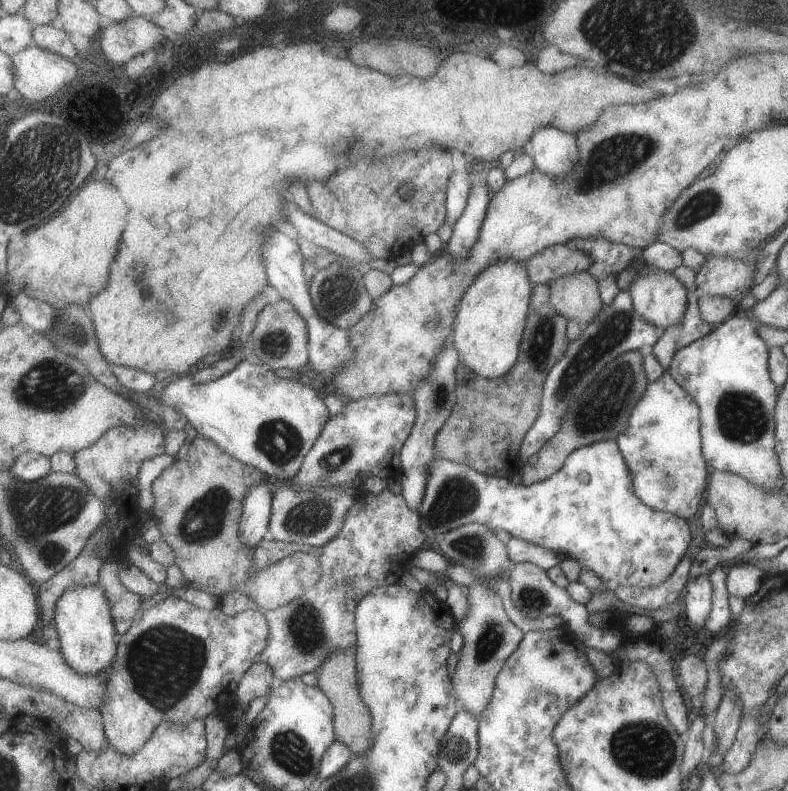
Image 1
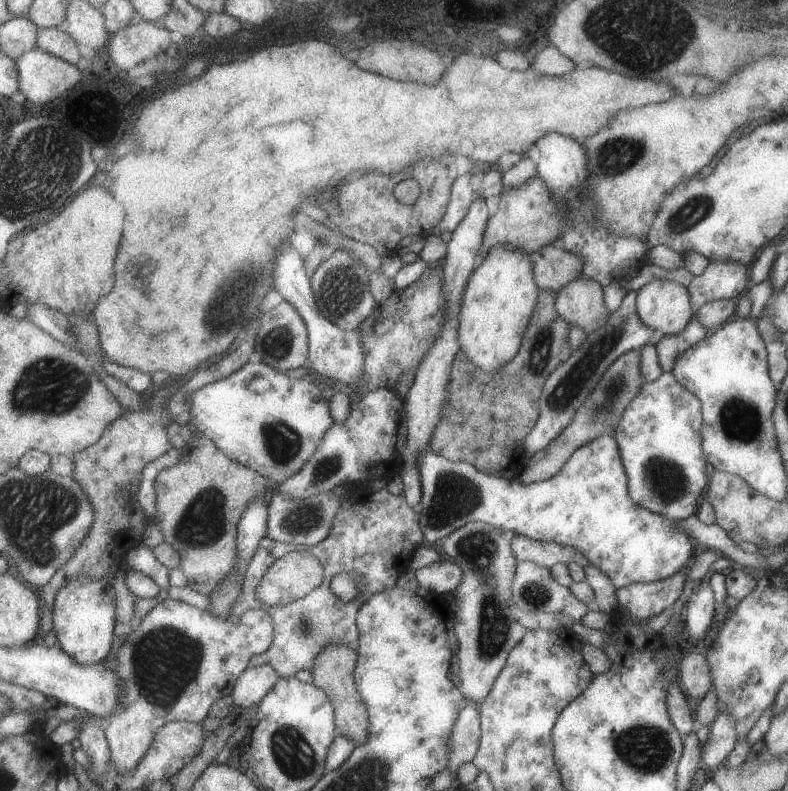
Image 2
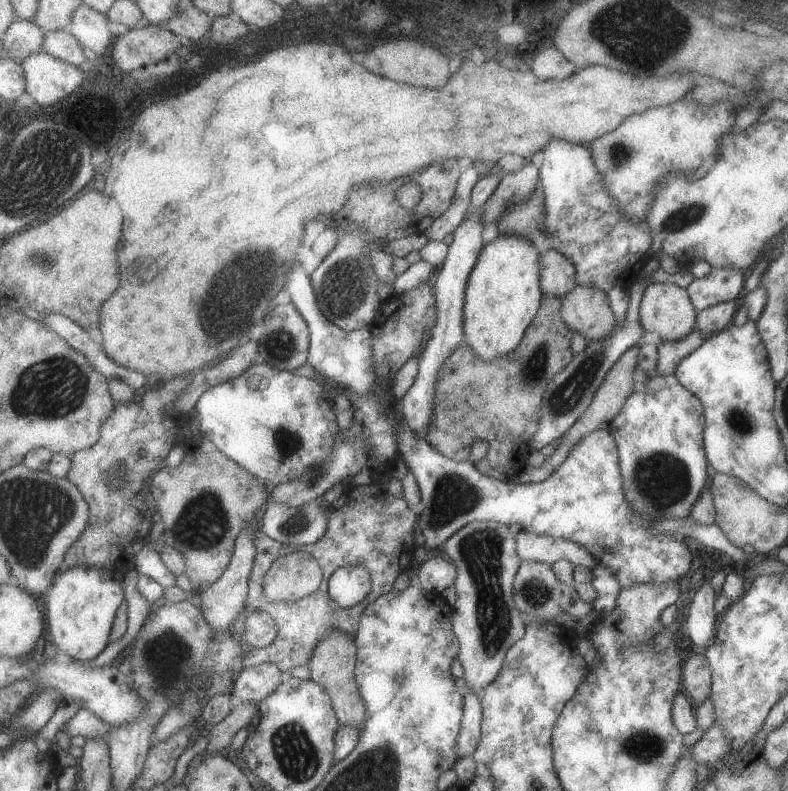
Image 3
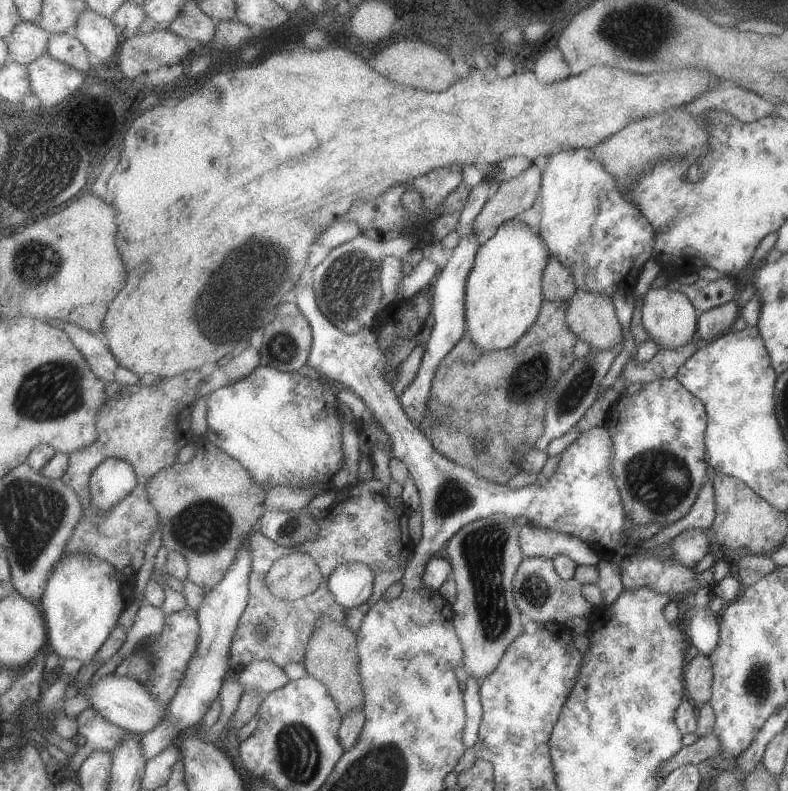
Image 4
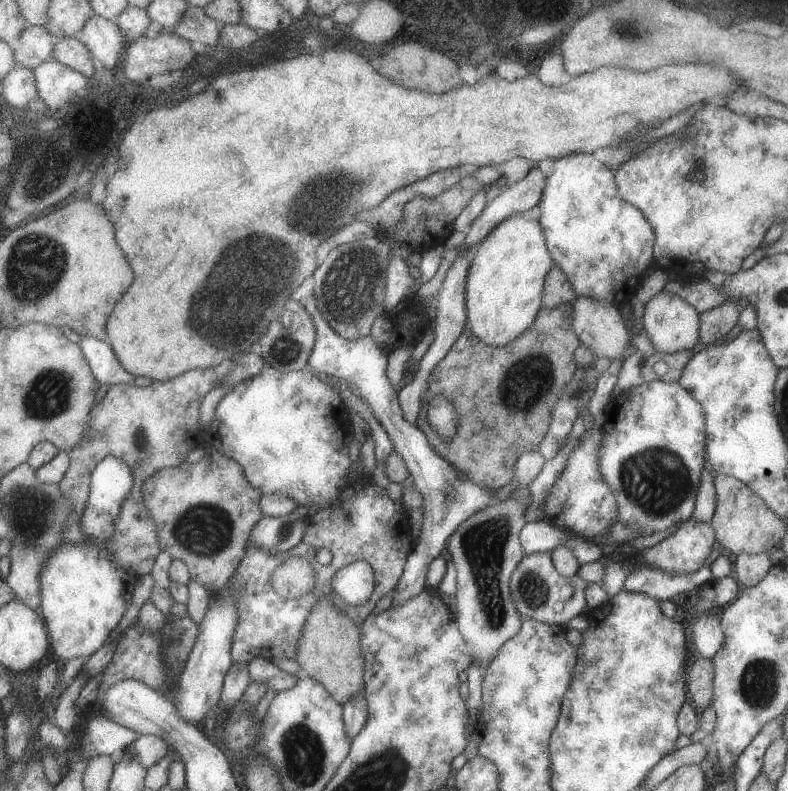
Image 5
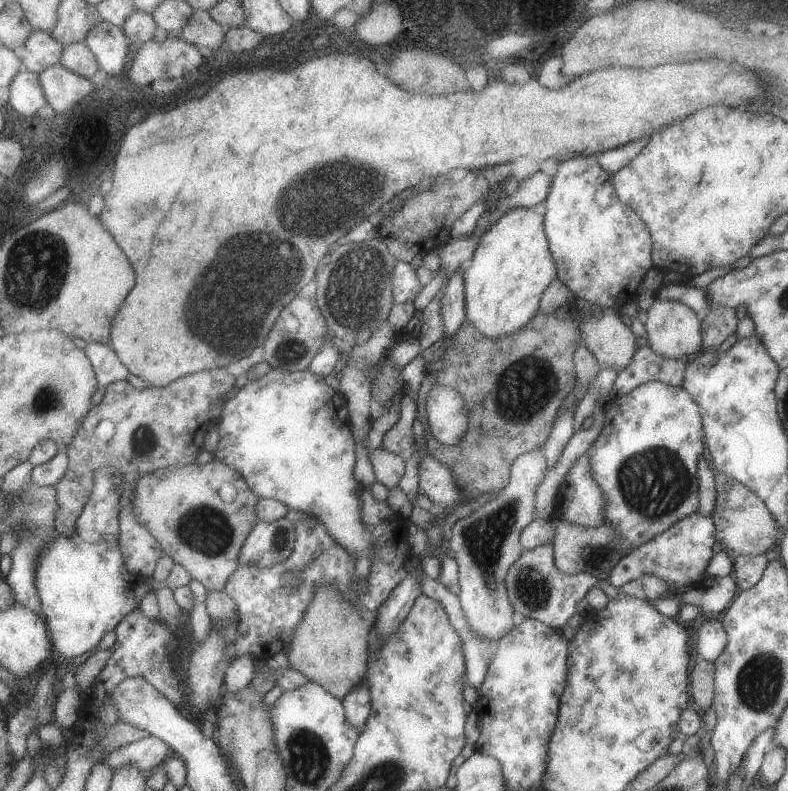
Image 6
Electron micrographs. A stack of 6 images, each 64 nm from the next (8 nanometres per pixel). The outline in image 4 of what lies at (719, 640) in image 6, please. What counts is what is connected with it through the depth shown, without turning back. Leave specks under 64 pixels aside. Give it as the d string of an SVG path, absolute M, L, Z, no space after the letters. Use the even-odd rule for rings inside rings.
M699 588L695 592L695 608L691 610L693 616L689 620L689 642L697 648L699 654L703 656L711 656L711 652L715 652L715 646L719 644L719 618L715 612L711 612L707 608L707 604L711 602L711 590L707 588Z

